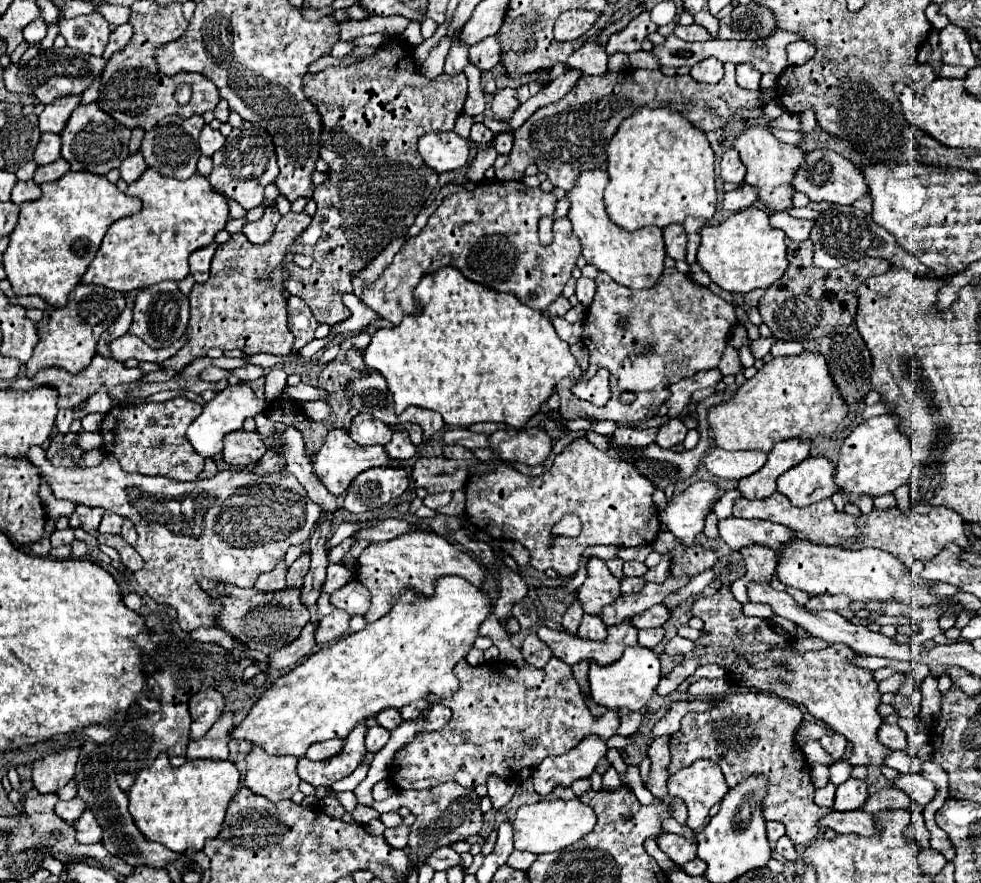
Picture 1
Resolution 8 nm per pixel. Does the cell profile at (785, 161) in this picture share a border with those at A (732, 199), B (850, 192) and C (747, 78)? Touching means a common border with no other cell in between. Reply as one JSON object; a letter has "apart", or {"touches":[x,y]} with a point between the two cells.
{"A":{"touches":[753,186]},"B":{"touches":[797,171]},"C":"apart"}

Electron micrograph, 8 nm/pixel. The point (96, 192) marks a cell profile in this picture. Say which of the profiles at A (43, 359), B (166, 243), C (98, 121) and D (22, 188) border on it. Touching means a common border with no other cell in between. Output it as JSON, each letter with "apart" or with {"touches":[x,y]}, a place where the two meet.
{"A":{"touches":[67,299]},"B":{"touches":[108,228]},"C":{"touches":[87,171]},"D":{"touches":[34,199]}}

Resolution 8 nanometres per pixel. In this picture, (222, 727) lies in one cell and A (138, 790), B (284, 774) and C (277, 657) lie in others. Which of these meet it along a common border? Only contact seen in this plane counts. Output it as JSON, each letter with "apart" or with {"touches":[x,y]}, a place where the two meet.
{"A":{"touches":[207,758]},"B":"apart","C":"apart"}

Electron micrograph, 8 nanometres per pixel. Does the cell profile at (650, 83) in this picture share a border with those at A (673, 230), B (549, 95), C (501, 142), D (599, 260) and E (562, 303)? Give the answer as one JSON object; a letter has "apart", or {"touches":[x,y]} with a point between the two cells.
{"A":"apart","B":{"touches":[550,103]},"C":{"touches":[512,144]},"D":{"touches":[583,171]},"E":"apart"}

